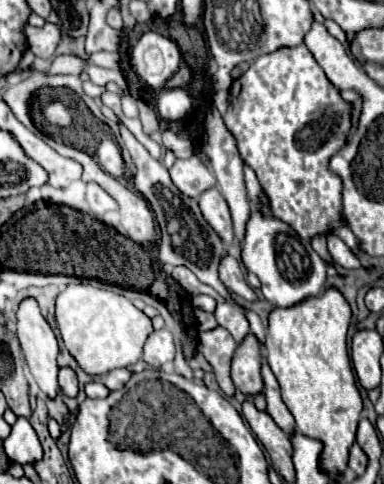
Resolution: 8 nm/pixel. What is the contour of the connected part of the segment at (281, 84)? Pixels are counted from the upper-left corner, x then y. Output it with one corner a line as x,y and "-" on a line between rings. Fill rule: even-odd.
305,43
261,55
229,89
229,109
223,115
225,127
235,137
243,163
255,171
269,199
271,215
291,225
305,241
311,241
317,235
329,235
335,227
347,225
341,201
343,183
341,177
329,169
329,159
345,145
351,131
351,111
353,105
347,103
339,89
327,79

